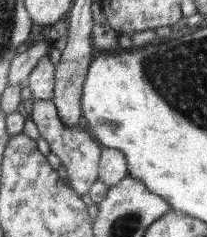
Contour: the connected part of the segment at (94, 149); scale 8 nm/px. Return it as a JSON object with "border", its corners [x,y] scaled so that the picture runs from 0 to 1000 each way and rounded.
{"border":[[[246,418],[164,422],[155,473],[135,494],[179,527],[193,578],[237,603],[246,646],[261,646],[319,709],[333,789],[386,831],[430,819],[435,789],[478,755],[488,612],[444,591],[444,574],[415,557],[425,544],[377,527],[329,536],[300,519],[275,451]]]}

